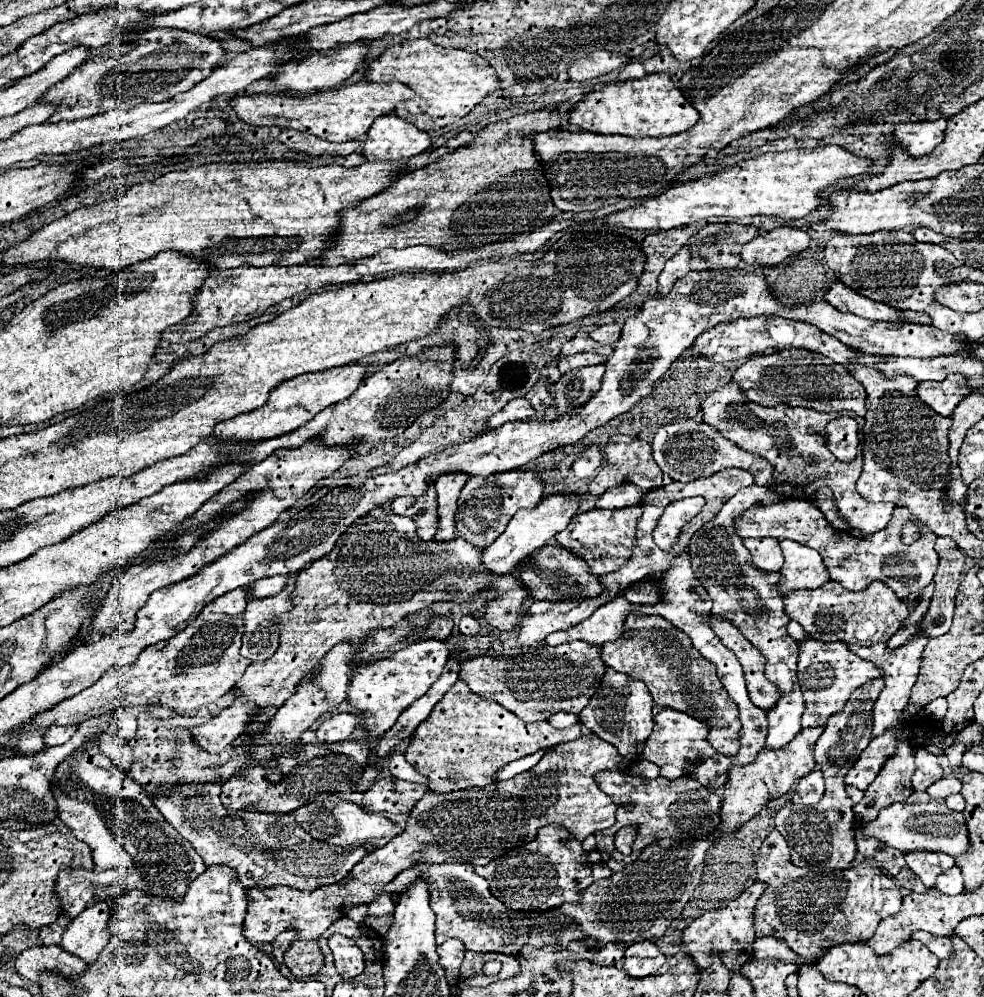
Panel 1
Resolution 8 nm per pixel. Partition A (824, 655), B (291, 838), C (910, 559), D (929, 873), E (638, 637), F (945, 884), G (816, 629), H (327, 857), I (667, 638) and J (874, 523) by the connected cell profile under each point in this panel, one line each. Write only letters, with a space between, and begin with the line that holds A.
A
B H
C
D
E I
F
G
J

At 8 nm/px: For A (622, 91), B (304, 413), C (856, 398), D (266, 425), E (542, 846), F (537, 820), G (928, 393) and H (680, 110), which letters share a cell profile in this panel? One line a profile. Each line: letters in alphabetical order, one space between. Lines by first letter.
A H
B D
C
E
F
G

